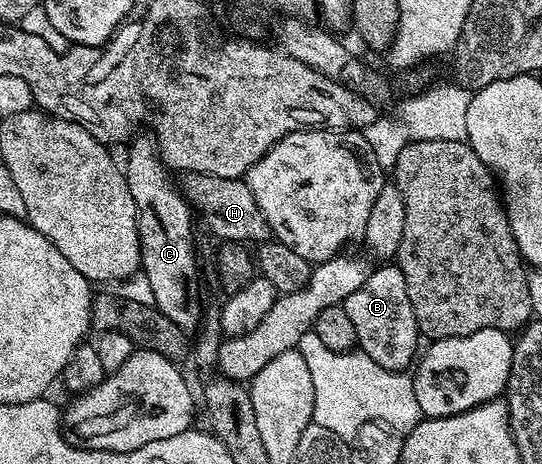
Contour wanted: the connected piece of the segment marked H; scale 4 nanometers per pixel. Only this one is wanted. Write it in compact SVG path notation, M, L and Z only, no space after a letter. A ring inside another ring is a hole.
M186 173L181 180L181 191L187 203L196 213L199 212L207 219L207 228L223 242L247 244L266 242L272 239L271 227L261 214L261 206L257 206L257 198L253 198L253 190L249 190L246 179L230 180L217 178L209 174ZM183 180L183 184L182 184Z

